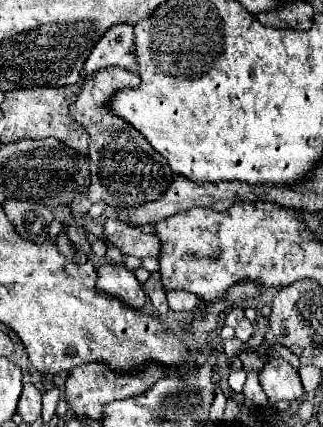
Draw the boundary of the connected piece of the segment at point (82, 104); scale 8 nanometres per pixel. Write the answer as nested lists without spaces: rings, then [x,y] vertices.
[[[101,68],[99,72],[87,74],[81,82],[81,92],[71,104],[71,116],[87,130],[91,142],[91,184],[85,196],[91,202],[105,200],[109,206],[139,206],[157,200],[173,180],[173,174],[167,168],[167,160],[155,152],[143,134],[133,126],[113,116],[107,108],[109,98],[119,88],[135,88],[139,76],[127,72],[125,68]]]

